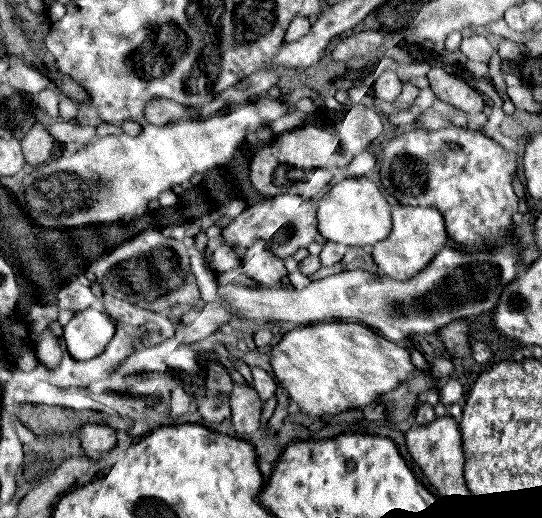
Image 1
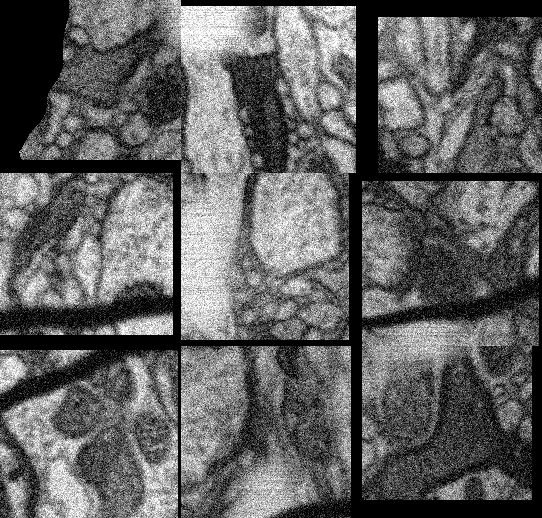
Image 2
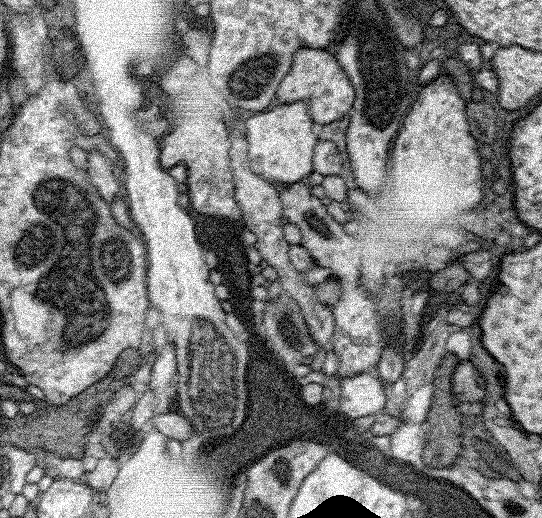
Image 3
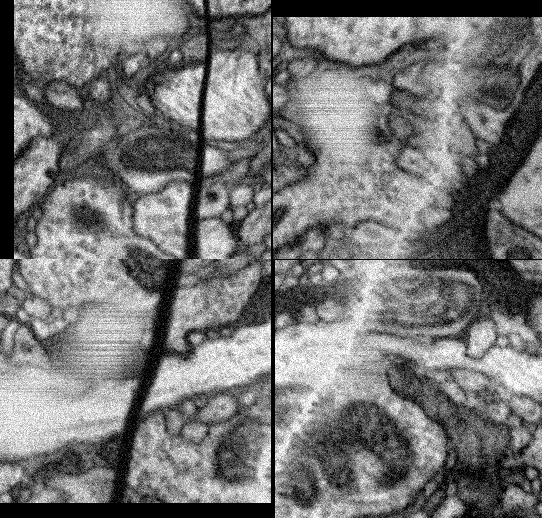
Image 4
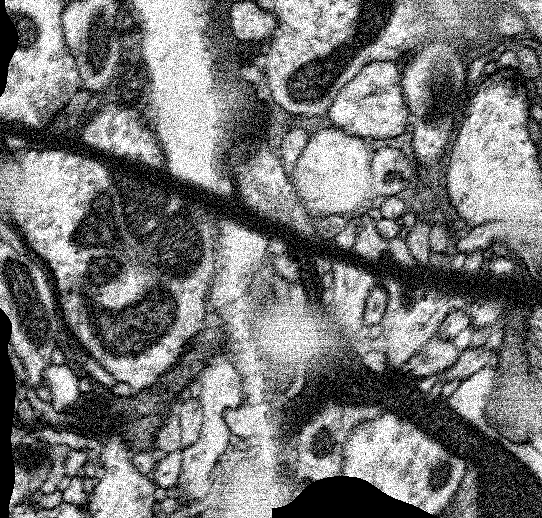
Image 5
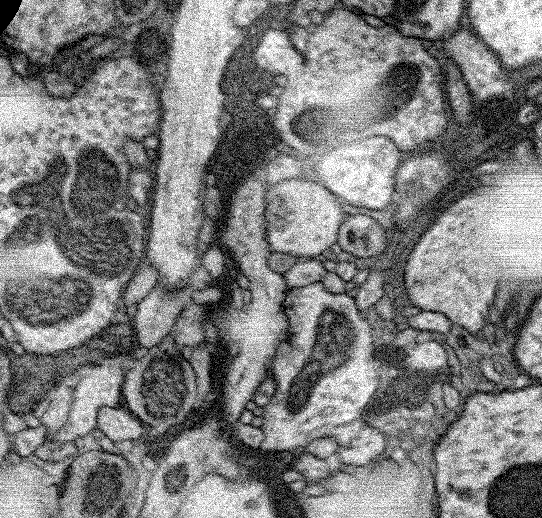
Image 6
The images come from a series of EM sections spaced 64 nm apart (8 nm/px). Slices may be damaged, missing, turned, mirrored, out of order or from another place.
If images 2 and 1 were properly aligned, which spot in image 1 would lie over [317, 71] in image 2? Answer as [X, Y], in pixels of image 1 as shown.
[249, 246]

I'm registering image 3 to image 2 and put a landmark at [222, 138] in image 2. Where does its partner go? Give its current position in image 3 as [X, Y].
[189, 285]

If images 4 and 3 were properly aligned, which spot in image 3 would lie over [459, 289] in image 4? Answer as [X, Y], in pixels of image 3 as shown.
[228, 408]

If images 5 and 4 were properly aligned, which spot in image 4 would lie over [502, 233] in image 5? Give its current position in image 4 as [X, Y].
[264, 83]

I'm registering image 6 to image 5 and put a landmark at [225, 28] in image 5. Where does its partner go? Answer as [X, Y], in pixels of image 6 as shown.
[251, 51]

